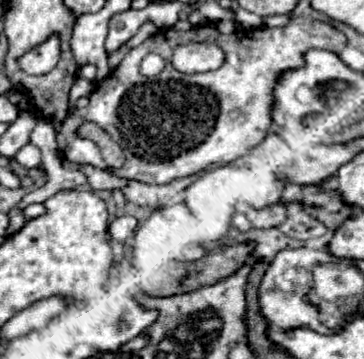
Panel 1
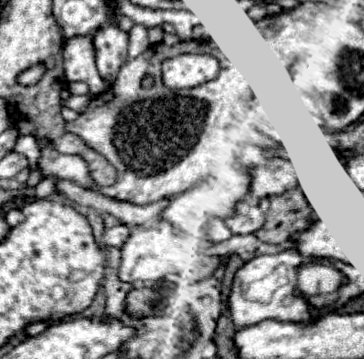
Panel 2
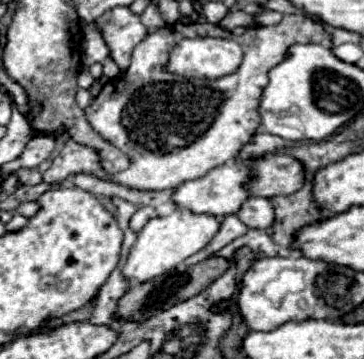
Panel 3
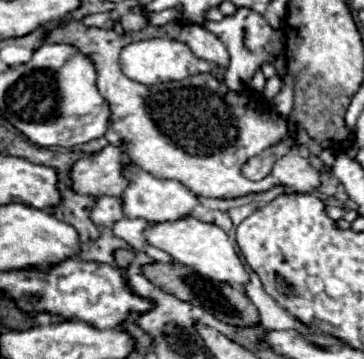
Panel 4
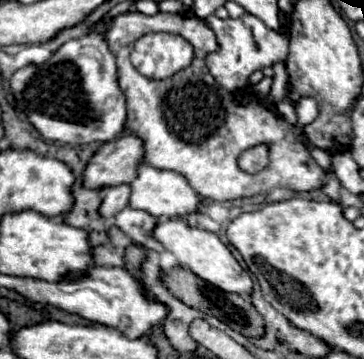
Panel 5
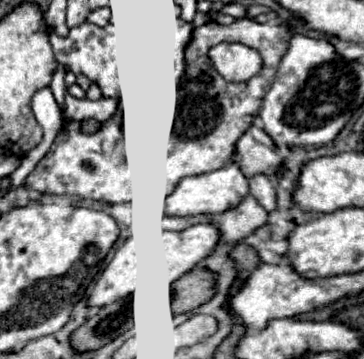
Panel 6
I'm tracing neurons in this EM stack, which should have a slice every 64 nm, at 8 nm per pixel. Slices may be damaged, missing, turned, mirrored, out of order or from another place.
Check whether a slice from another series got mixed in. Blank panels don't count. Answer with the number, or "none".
none

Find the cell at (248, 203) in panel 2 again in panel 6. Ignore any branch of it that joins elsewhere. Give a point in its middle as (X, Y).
(263, 191)

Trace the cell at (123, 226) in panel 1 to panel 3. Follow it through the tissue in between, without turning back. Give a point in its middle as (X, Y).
(141, 218)

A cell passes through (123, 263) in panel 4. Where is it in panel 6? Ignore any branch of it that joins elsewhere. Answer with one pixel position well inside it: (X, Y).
(248, 259)

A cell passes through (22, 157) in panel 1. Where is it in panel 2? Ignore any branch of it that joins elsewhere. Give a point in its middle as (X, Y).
(11, 165)

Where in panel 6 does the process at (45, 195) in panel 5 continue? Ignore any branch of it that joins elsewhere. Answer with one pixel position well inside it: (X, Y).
(349, 180)

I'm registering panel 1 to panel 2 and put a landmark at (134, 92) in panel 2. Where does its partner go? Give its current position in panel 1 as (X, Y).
(138, 76)

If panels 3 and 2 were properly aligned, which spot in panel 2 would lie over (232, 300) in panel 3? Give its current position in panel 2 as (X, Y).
(216, 300)

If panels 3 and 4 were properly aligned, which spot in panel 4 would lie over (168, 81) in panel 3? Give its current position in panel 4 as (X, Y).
(193, 83)

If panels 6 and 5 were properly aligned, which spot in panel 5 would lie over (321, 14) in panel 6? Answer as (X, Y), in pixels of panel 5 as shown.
(81, 14)

